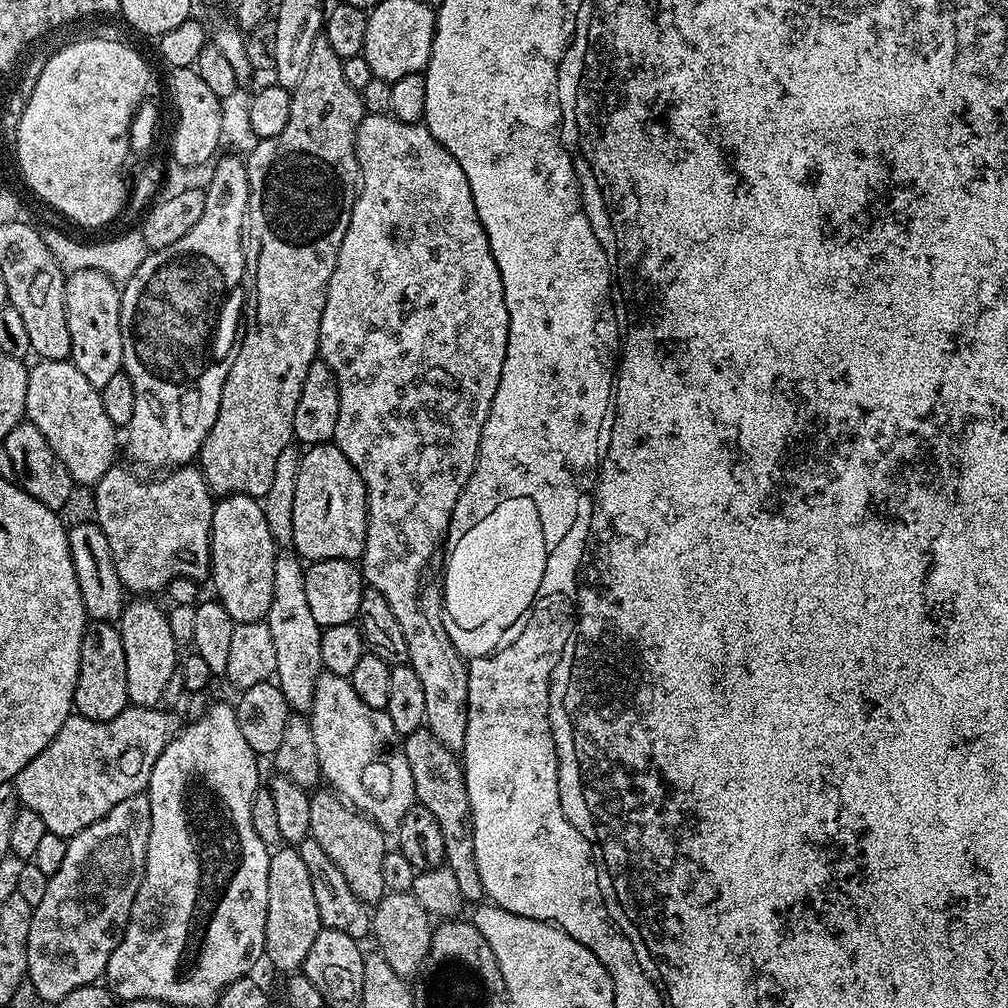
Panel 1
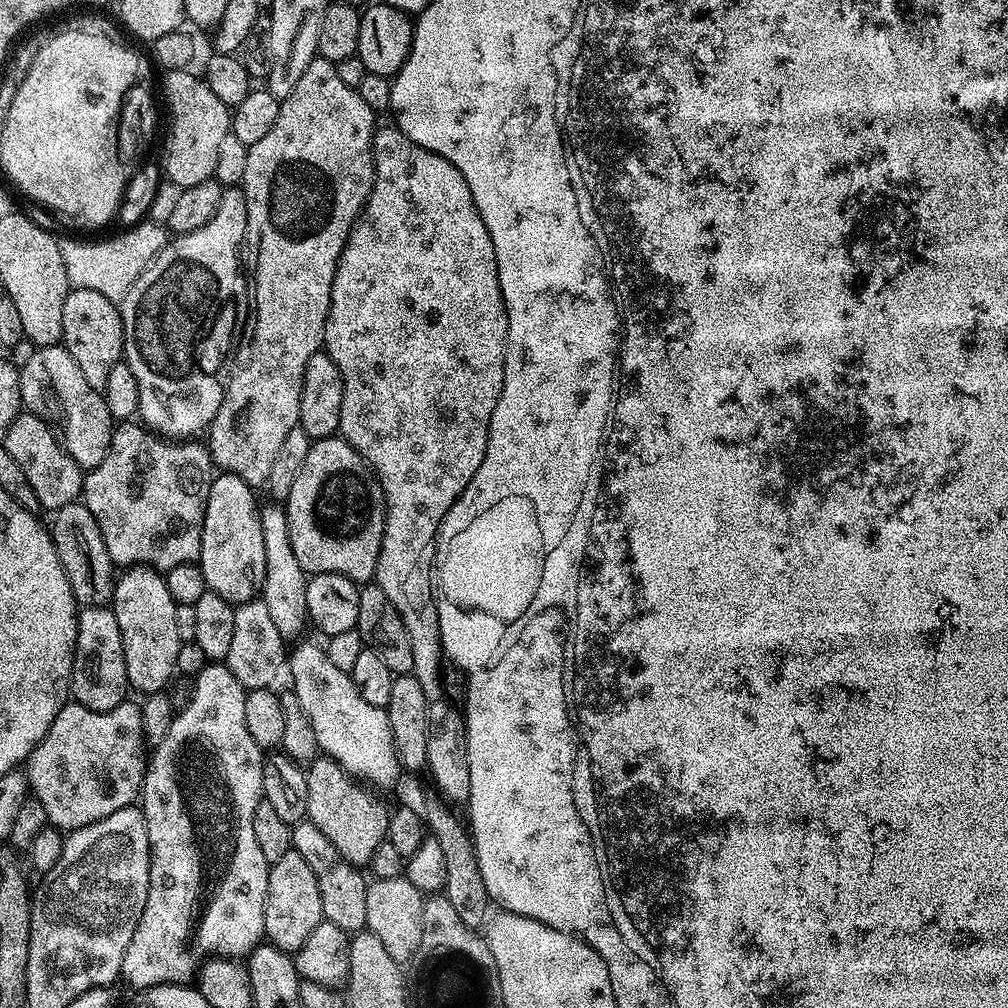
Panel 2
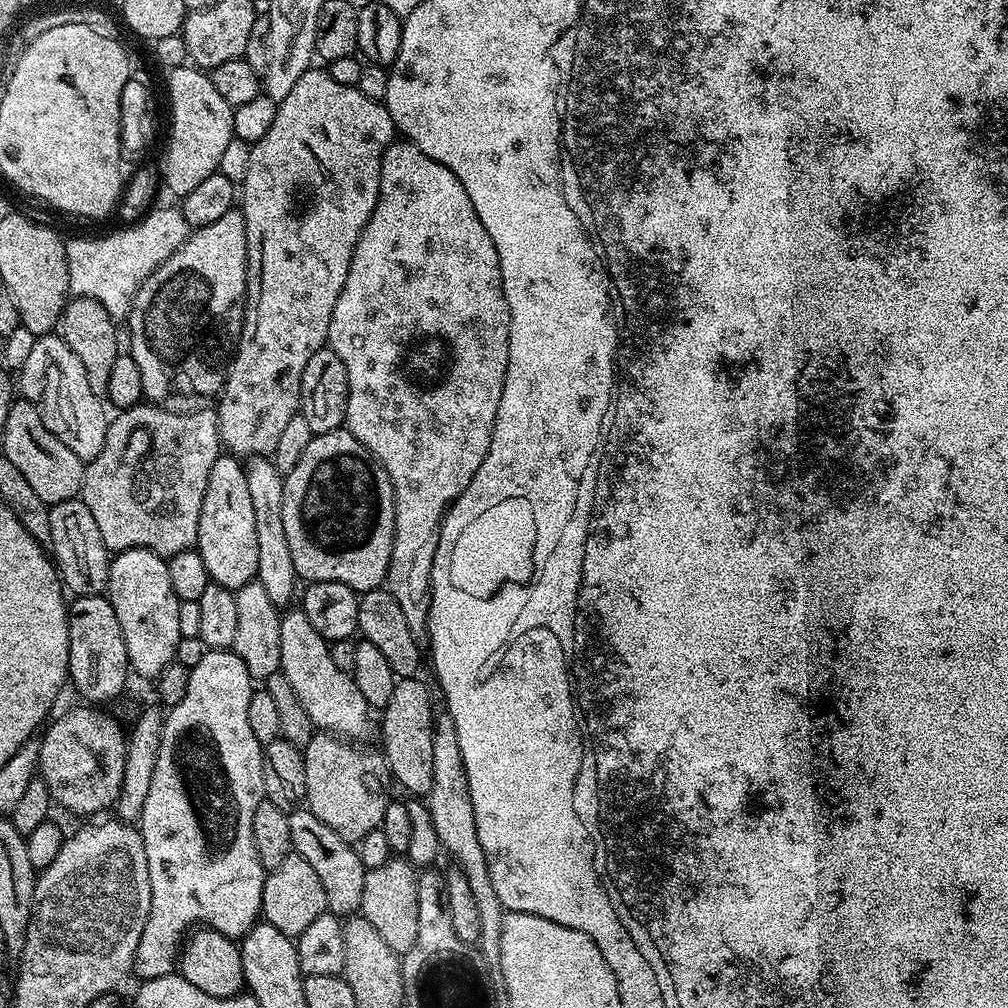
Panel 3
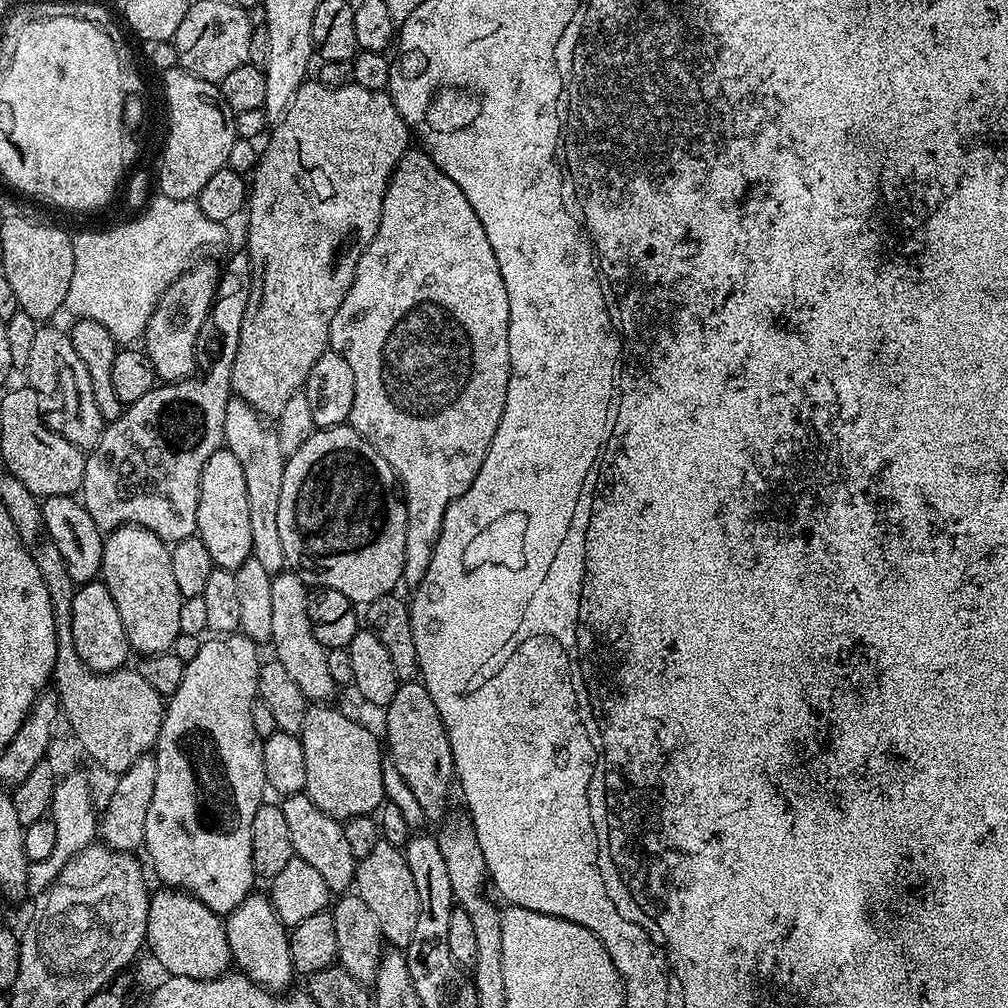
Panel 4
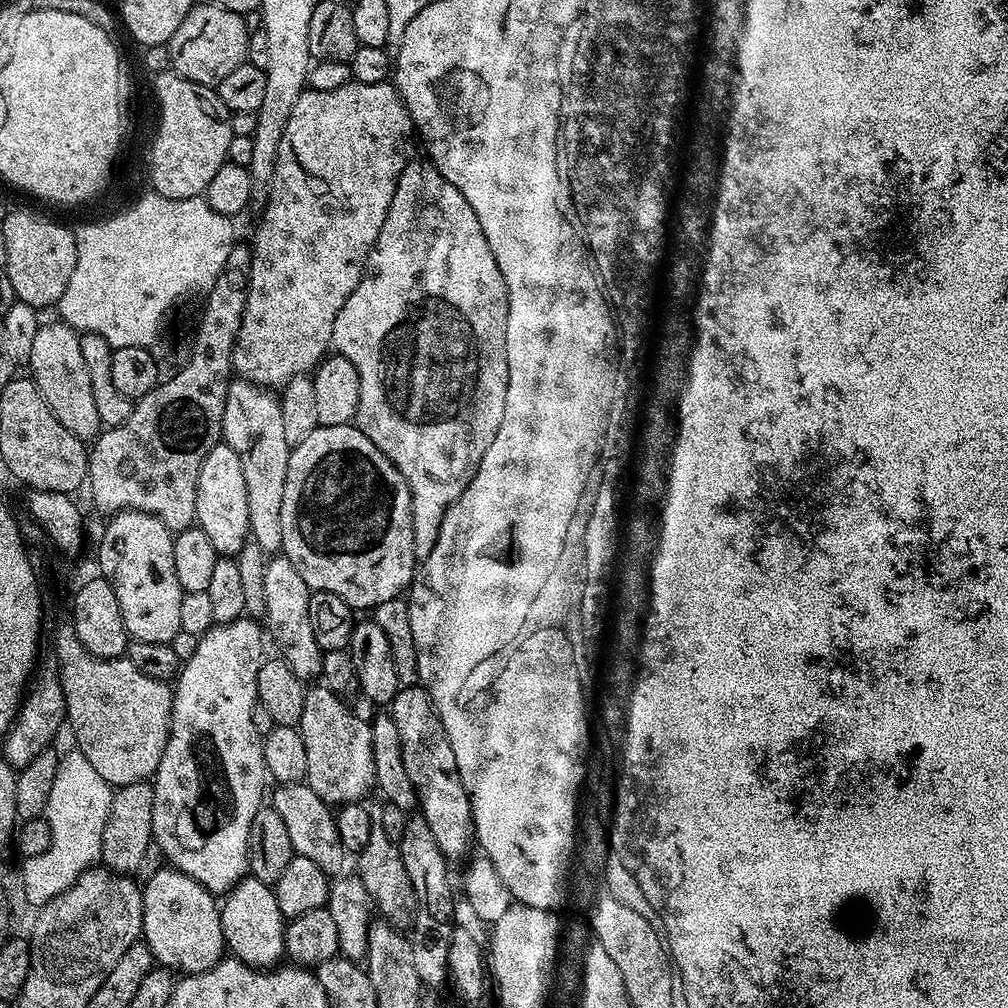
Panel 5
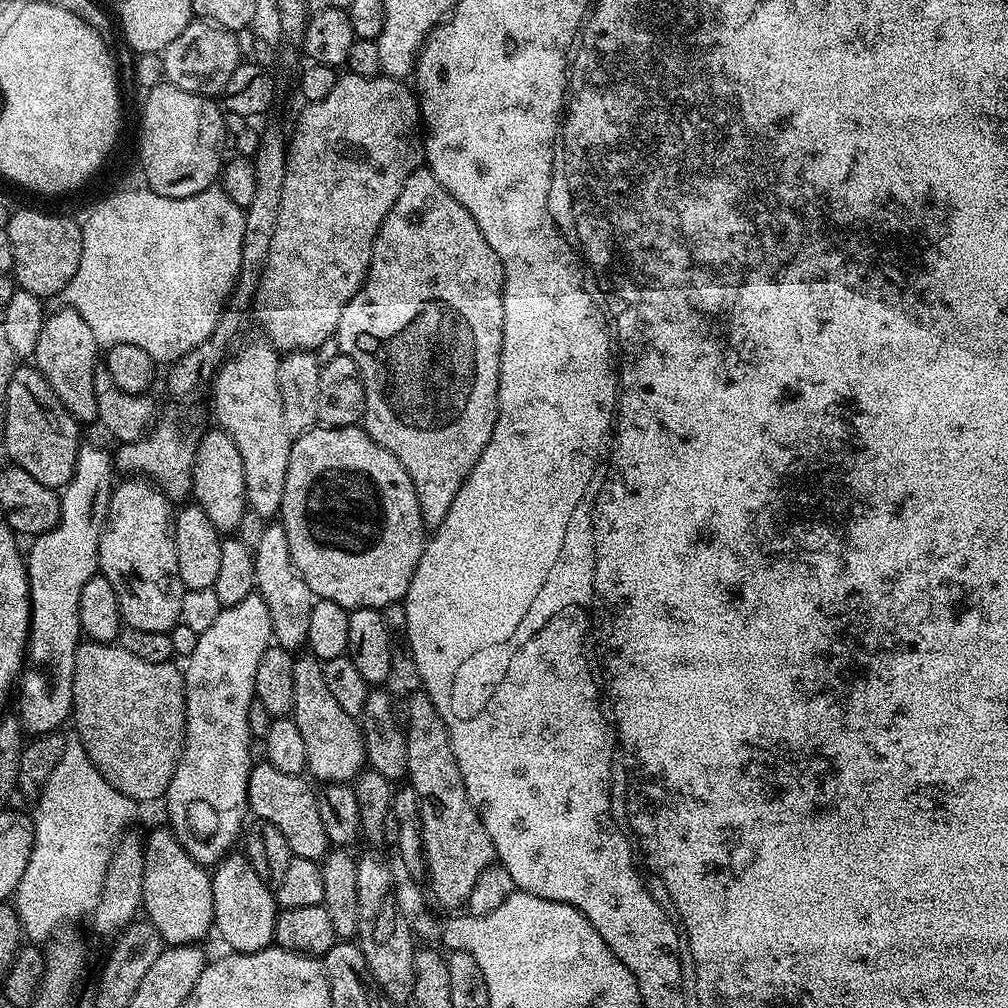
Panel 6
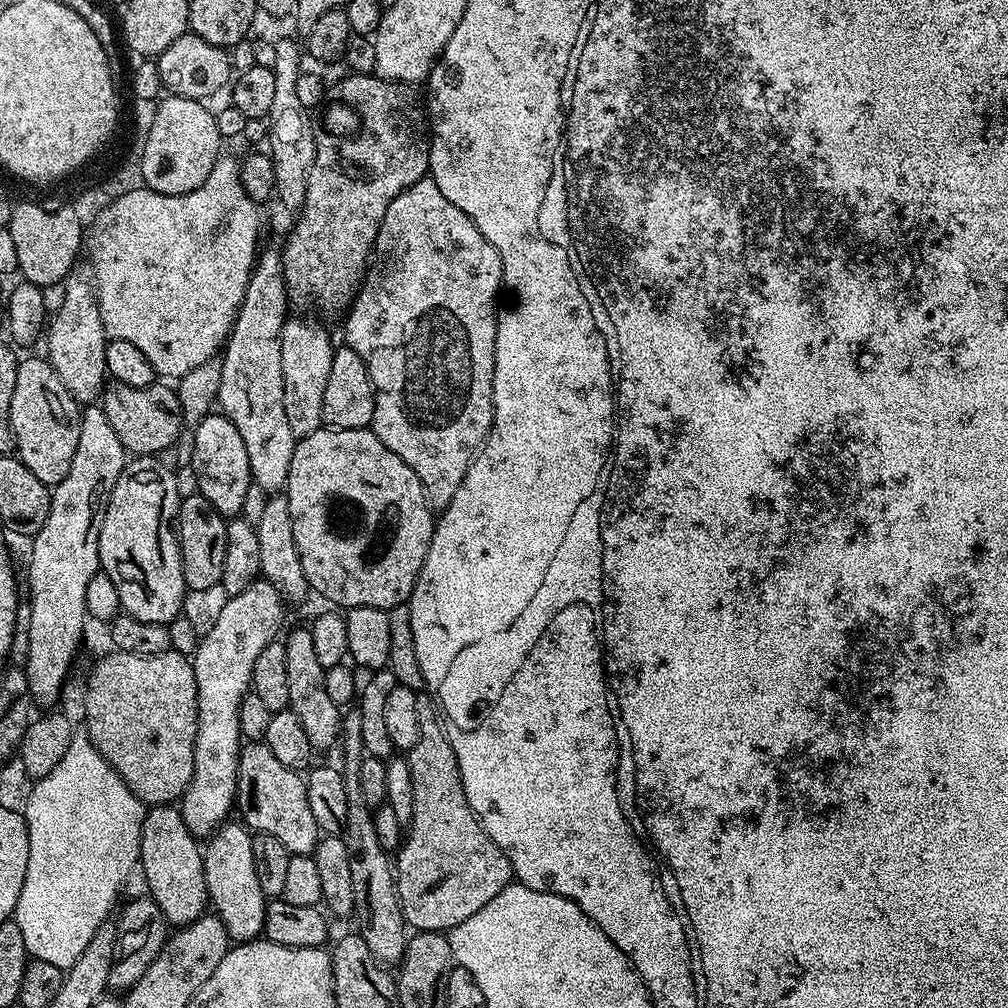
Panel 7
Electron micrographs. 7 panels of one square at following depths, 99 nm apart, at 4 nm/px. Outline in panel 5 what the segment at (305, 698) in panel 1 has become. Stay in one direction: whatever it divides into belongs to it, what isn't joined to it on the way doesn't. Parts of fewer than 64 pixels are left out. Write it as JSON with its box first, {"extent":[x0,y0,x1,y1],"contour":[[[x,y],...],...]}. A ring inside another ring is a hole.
{"extent":[222,378,290,554],"contour":[[[236,378],[228,385],[226,394],[226,410],[222,418],[224,427],[223,443],[238,454],[242,462],[242,475],[246,477],[246,507],[250,509],[248,530],[251,539],[258,542],[265,552],[272,554],[282,549],[282,490],[286,490],[286,466],[290,446],[286,442],[286,434],[282,427],[282,410],[279,399],[271,396],[267,387],[254,384],[250,380]]]}

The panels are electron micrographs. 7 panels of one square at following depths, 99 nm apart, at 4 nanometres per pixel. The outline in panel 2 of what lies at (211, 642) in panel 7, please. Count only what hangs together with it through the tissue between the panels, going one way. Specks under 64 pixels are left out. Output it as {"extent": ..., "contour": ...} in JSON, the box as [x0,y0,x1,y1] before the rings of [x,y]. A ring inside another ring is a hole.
{"extent":[120,662,269,990],"contour":[[[212,662],[208,667],[203,668],[196,677],[196,689],[194,690],[194,698],[190,698],[190,706],[179,709],[178,714],[173,718],[170,730],[166,730],[166,738],[162,738],[160,744],[155,745],[154,751],[151,753],[148,761],[148,768],[144,771],[144,787],[142,789],[142,811],[146,818],[146,830],[148,831],[148,853],[150,854],[150,890],[146,894],[146,910],[142,910],[142,918],[138,922],[138,930],[134,930],[134,938],[130,938],[130,946],[126,946],[126,954],[122,958],[122,970],[120,971],[123,983],[128,983],[132,990],[142,988],[153,988],[159,984],[186,984],[191,985],[197,979],[202,965],[213,958],[244,958],[248,953],[256,949],[257,944],[265,939],[264,934],[264,903],[266,902],[266,886],[268,885],[268,869],[269,865],[266,858],[262,858],[262,850],[258,850],[258,842],[254,838],[254,810],[260,805],[264,795],[264,787],[262,786],[262,774],[264,773],[265,753],[258,746],[258,742],[254,742],[254,738],[250,738],[250,730],[246,730],[246,690],[238,682],[238,678],[234,678],[234,674],[230,674],[227,663]]]}

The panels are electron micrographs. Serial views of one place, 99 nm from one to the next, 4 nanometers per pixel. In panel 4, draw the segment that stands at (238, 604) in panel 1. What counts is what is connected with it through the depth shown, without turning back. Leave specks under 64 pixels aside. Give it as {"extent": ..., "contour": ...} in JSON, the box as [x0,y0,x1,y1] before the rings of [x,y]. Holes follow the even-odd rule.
{"extent":[196,446,252,570],"contour":[[[222,446],[214,454],[210,454],[206,466],[202,466],[200,471],[196,535],[202,542],[206,542],[206,550],[210,550],[210,558],[217,568],[235,570],[252,555],[246,474],[242,474],[242,462],[234,458],[227,446]]]}

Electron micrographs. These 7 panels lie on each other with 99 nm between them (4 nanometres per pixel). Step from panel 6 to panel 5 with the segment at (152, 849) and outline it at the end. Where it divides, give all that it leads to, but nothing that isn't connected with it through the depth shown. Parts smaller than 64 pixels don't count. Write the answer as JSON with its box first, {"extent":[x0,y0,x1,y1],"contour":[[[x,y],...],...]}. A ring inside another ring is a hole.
{"extent":[142,866,226,976],"contour":[[[171,866],[163,867],[142,884],[144,893],[143,943],[147,944],[152,951],[153,961],[161,968],[169,970],[181,968],[181,973],[190,976],[210,970],[226,956],[226,945],[220,921],[220,904],[217,897],[207,892],[197,880],[190,878],[185,872],[180,872]]]}

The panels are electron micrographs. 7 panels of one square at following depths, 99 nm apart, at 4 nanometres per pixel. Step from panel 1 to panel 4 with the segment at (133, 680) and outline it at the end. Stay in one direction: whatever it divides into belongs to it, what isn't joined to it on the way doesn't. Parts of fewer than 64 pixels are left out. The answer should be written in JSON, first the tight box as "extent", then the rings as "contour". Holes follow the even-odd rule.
{"extent":[100,524,184,656],"contour":[[[126,524],[107,533],[100,576],[110,590],[110,598],[114,598],[114,606],[118,606],[122,626],[126,626],[128,647],[133,653],[153,656],[155,652],[167,652],[180,636],[178,618],[184,597],[174,583],[171,557],[165,540],[136,524]]]}

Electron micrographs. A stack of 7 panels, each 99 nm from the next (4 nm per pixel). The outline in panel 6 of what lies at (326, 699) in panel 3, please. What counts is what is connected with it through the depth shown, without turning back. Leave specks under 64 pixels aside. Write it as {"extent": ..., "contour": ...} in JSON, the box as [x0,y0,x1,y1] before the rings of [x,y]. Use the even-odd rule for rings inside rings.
{"extent":[254,522,314,653],"contour":[[[272,522],[265,527],[262,539],[254,550],[254,555],[256,558],[254,562],[255,591],[264,599],[270,610],[270,622],[275,643],[286,651],[295,653],[308,643],[310,610],[314,597],[310,586],[306,586],[302,574],[298,574],[298,570],[290,558],[290,542],[286,542],[286,530],[283,524]]]}

